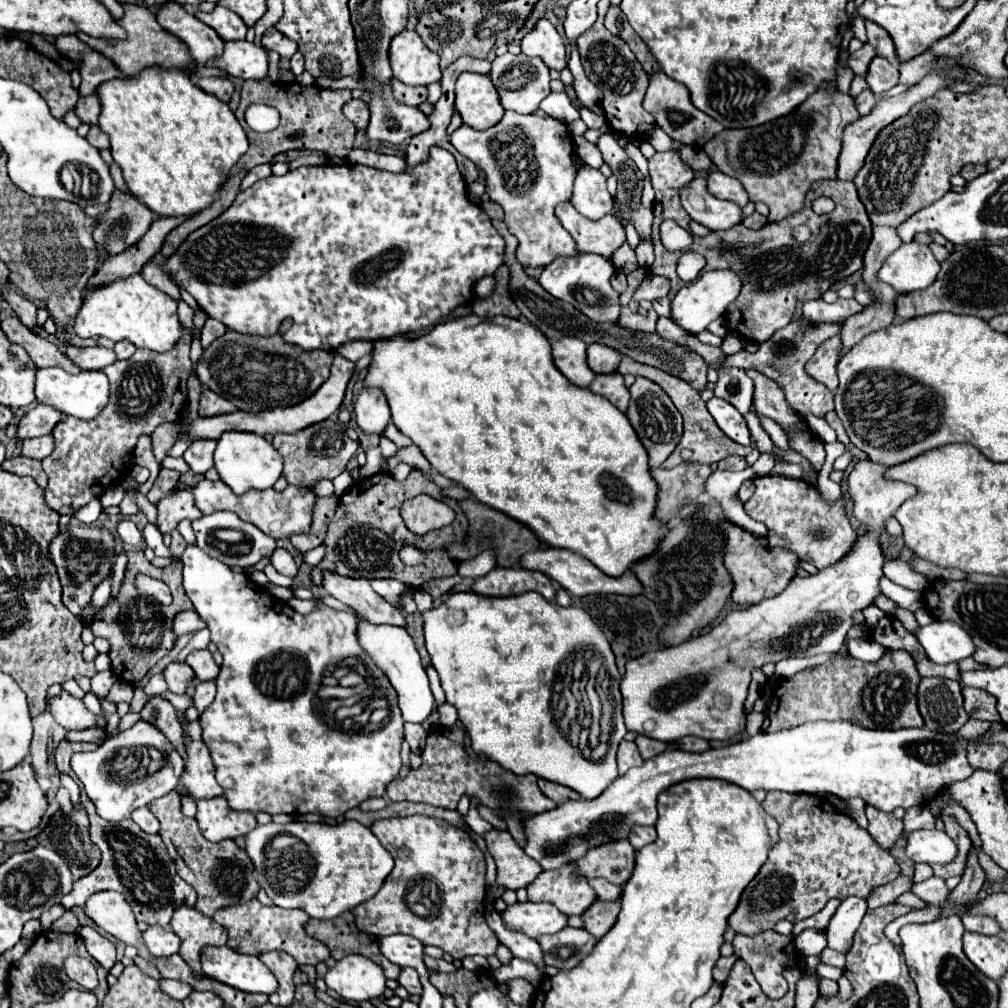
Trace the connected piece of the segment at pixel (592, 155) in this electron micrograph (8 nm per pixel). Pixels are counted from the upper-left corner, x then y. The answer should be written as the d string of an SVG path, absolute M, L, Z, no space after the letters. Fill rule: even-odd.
M576 136L574 144L576 144L576 154L582 158L584 164L599 169L604 163L602 154L596 144L587 141L584 136Z

